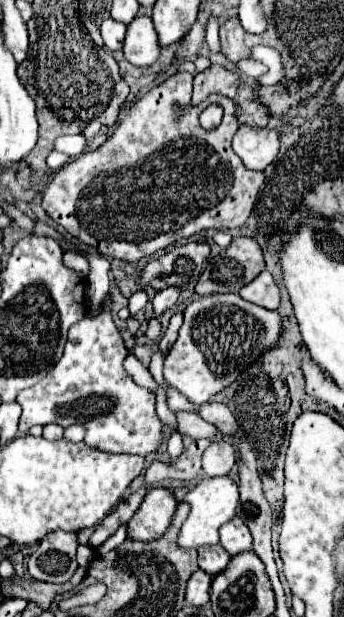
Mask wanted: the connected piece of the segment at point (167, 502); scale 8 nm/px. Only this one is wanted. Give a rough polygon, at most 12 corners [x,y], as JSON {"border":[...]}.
{"border":[[150,488],[128,538],[160,538],[176,510],[170,488]]}

